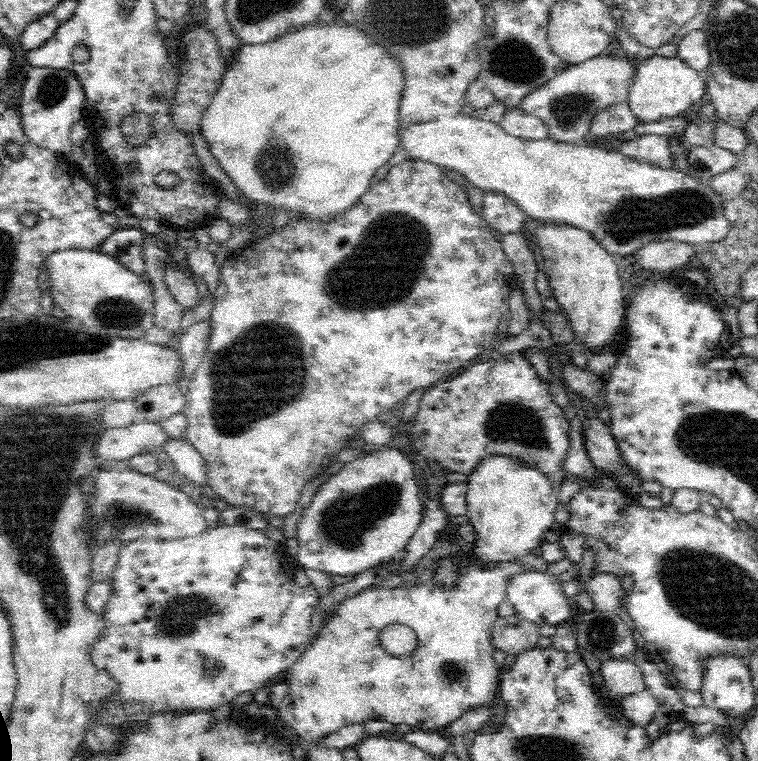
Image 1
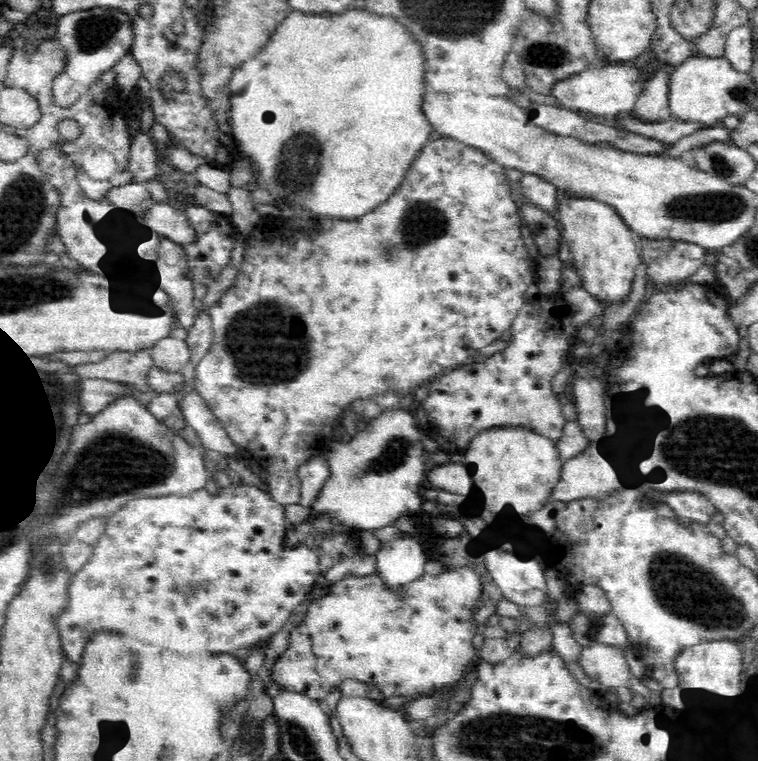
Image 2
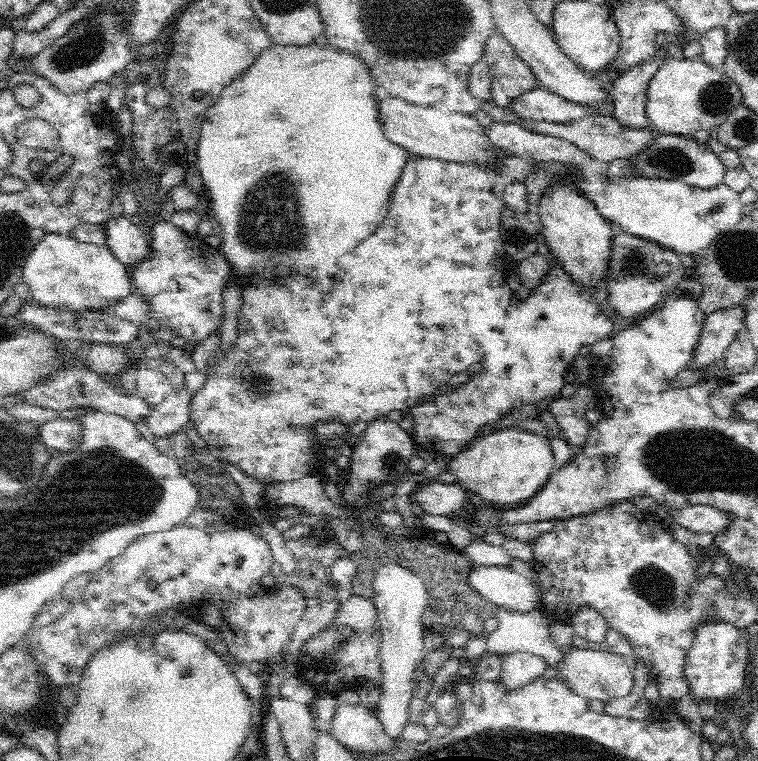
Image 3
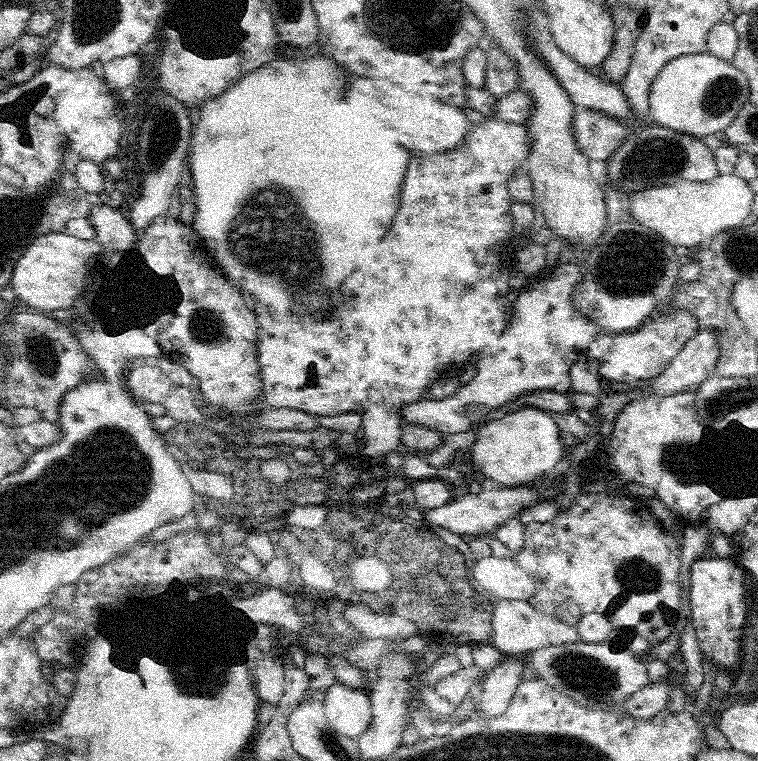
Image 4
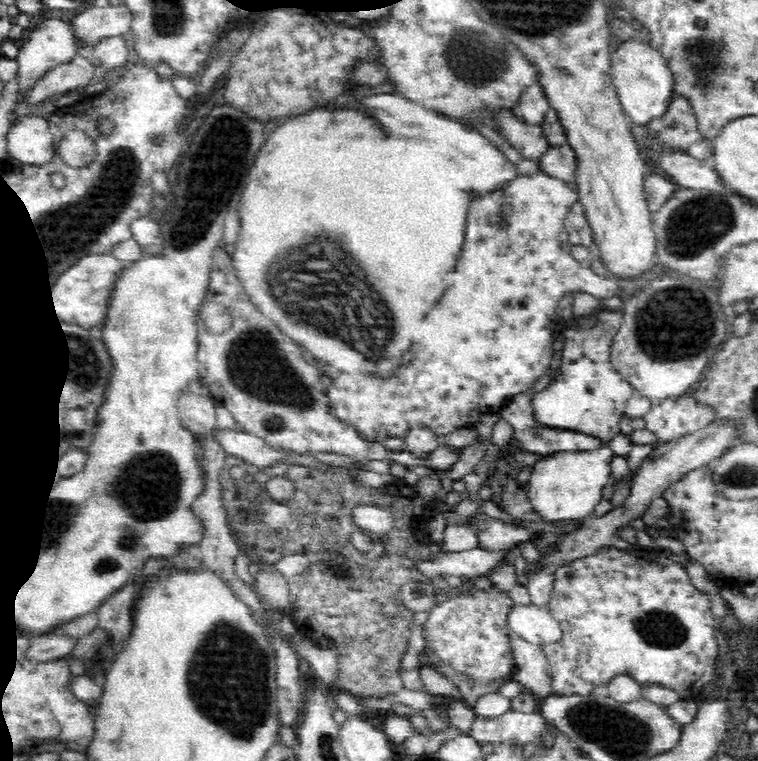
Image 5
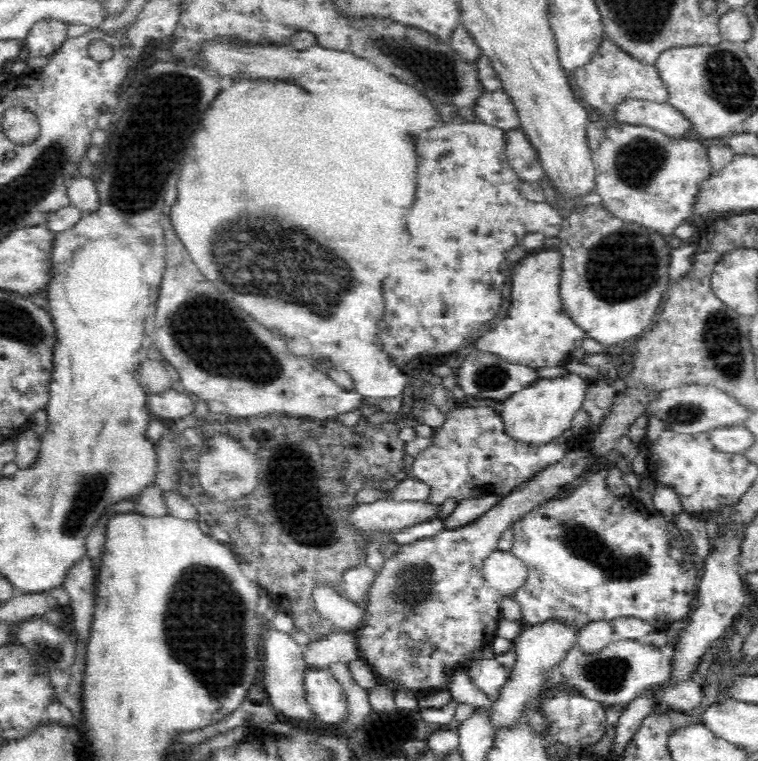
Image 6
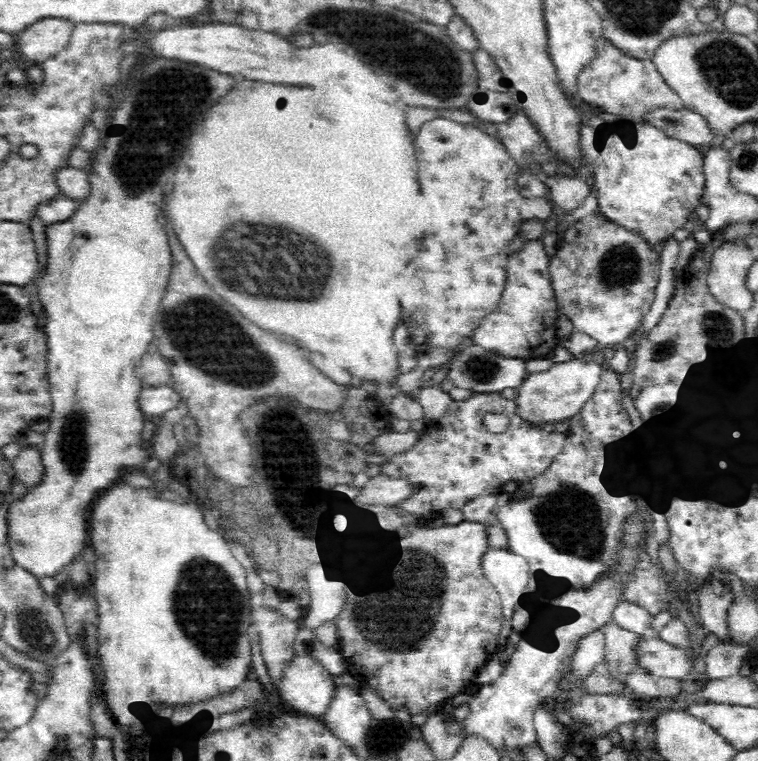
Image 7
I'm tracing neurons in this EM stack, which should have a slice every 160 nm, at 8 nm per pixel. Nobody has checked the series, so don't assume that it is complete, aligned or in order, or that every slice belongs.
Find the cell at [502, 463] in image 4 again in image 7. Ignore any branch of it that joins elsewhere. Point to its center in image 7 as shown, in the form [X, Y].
[557, 396]

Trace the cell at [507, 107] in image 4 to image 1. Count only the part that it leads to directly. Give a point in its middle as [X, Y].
[566, 105]

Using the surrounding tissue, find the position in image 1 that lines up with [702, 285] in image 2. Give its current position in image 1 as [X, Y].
[683, 279]

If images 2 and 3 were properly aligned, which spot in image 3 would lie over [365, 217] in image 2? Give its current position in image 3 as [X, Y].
[342, 244]

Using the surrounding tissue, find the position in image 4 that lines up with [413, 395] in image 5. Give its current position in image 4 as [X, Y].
[368, 351]

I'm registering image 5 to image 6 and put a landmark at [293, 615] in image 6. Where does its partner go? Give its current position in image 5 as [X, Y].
[321, 654]

